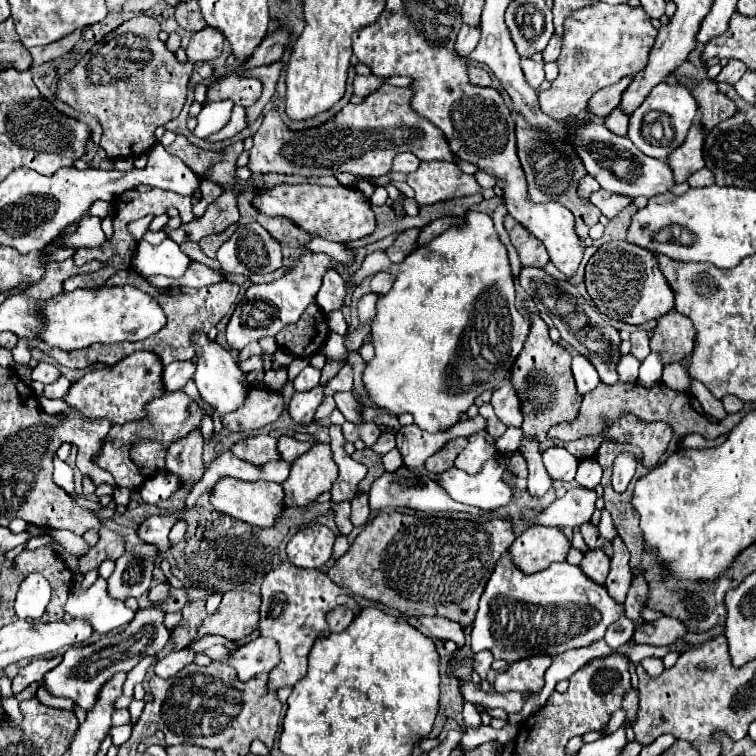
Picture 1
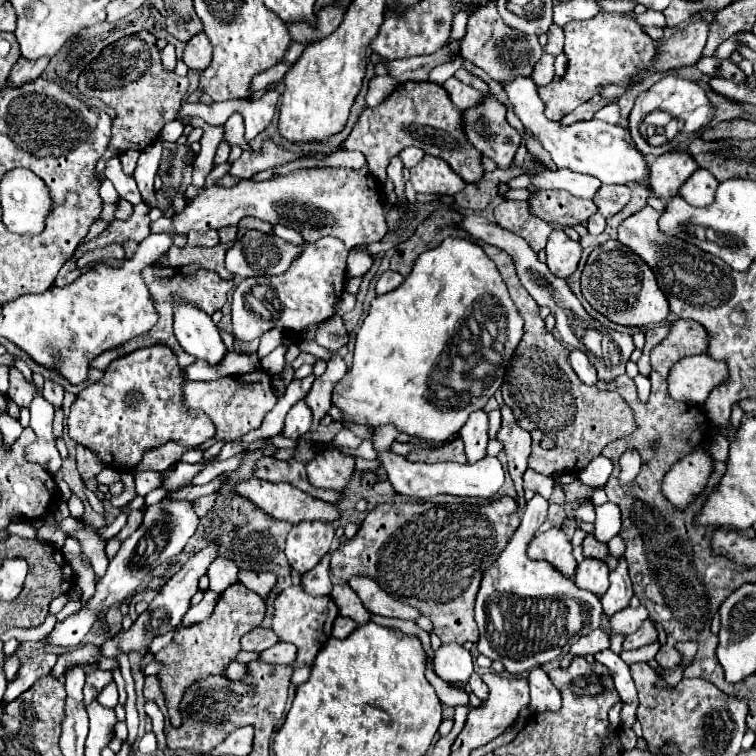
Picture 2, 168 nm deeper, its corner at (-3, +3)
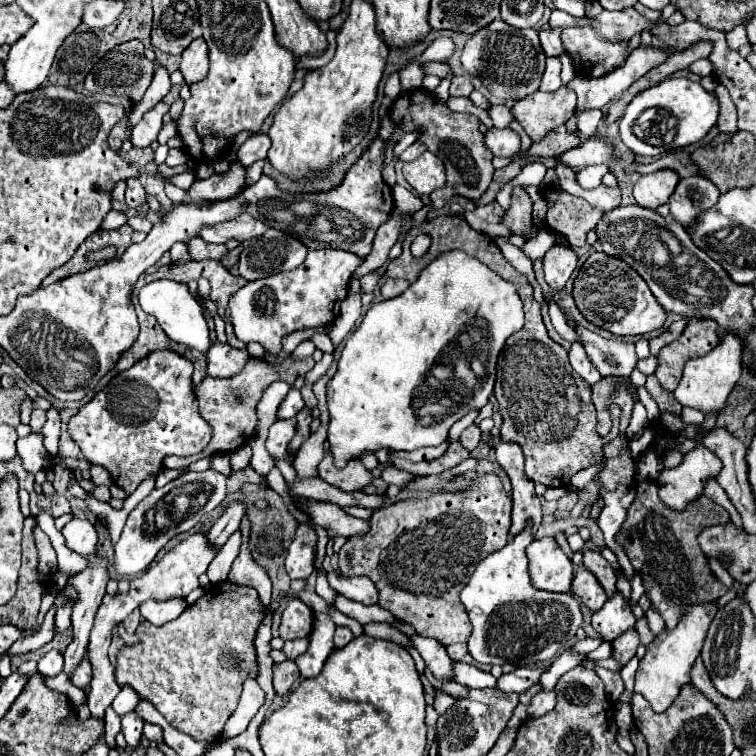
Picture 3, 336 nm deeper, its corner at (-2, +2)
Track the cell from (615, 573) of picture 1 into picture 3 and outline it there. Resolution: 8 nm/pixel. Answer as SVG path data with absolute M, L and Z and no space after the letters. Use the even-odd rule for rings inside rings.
M619 591L617 595L613 595L613 599L607 599L601 611L593 613L593 627L601 633L603 641L613 641L633 625L635 625L635 615L631 613L627 599Z

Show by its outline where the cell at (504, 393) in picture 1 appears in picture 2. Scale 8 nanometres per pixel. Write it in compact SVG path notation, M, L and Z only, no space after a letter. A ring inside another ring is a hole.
M502 406L500 412L502 412L502 428L496 434L496 440L500 440L504 446L504 452L508 458L508 474L518 492L518 508L522 512L526 506L522 474L526 472L526 462L530 456L530 434L518 428L518 422L516 418L512 418L512 410L508 406Z

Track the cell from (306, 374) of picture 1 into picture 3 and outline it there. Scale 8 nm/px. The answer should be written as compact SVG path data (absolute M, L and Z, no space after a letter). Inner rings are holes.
M291 387L291 391L287 393L287 397L281 401L281 405L277 409L278 418L289 419L289 417L295 417L303 407L305 407L305 401L303 401L299 389Z

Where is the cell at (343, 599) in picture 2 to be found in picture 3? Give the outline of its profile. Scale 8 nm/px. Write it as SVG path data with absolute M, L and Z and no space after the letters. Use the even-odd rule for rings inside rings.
M367 623L367 625L363 625L363 631L371 637L377 637L377 639L389 639L393 643L413 647L411 639L405 633L401 633L397 627L389 625L389 623Z

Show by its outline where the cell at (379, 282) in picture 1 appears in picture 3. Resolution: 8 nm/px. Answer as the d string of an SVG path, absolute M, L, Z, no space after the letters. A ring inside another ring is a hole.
M385 279L385 283L381 285L381 297L393 299L393 297L401 295L407 287L409 287L409 281L405 281L405 279Z

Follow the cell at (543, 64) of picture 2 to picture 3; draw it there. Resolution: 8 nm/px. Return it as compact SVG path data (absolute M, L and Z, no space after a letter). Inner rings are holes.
M547 57L547 67L545 67L545 73L543 73L543 79L541 79L541 91L557 91L563 83L561 83L561 61L559 57Z

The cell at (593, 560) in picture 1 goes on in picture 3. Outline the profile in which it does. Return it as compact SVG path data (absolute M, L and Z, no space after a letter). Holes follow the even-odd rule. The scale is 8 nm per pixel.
M579 565L575 569L575 579L573 579L573 587L571 587L573 595L579 597L579 601L583 605L587 605L591 611L599 611L603 607L603 603L607 601L605 589L597 583L597 577L591 571L585 571L583 565Z

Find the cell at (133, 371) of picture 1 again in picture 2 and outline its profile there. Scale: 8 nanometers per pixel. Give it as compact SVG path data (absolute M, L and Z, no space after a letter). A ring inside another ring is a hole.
M148 346L118 358L100 382L84 388L76 396L66 420L68 436L92 450L104 466L120 474L132 472L146 450L166 442L196 448L210 440L216 428L202 410L192 410L184 404L184 382L186 372L168 346Z

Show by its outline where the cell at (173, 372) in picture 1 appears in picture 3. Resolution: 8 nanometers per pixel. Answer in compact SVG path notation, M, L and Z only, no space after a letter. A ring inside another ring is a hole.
M215 343L207 351L207 375L209 377L233 377L243 371L245 363L249 361L247 349L235 349L227 343Z

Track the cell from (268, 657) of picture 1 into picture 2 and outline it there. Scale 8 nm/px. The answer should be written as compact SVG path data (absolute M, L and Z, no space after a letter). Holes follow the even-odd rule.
M278 642L278 644L274 644L272 648L264 650L264 652L260 654L260 658L266 660L266 662L272 662L272 664L294 664L296 652L298 652L298 650L294 648L294 644Z

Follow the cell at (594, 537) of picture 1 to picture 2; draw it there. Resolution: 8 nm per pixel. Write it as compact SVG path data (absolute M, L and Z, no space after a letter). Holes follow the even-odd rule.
M592 534L586 536L586 540L584 540L584 544L582 544L582 554L584 554L586 558L598 558L598 560L606 562L610 570L614 570L614 568L618 566L618 560L616 560L614 556L610 556L608 546L602 544L602 542L598 542Z

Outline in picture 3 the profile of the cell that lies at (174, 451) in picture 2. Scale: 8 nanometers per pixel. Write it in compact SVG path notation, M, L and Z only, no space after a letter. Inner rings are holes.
M287 357L287 361L283 363L269 363L265 359L249 359L249 363L245 365L243 373L235 375L235 377L229 377L229 379L213 379L213 377L205 377L199 385L193 387L195 391L195 397L199 401L199 407L203 407L203 417L205 421L211 423L213 427L213 439L211 443L205 447L201 453L193 455L193 457L177 457L177 455L169 455L165 457L165 467L169 469L181 469L181 467L187 467L191 463L203 459L203 457L209 457L213 453L227 453L227 451L235 451L239 449L241 445L245 445L259 419L257 419L257 403L263 395L263 391L273 383L273 381L282 380L292 387L295 379L299 376L305 375L313 369L315 365L315 359L313 357L307 357L307 359L295 359L294 357Z

